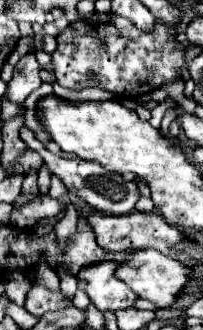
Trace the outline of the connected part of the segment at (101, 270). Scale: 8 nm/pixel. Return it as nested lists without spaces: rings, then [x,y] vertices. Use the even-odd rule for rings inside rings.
[[[94,264],[94,268],[82,268],[82,272],[78,272],[78,288],[82,288],[92,304],[102,312],[130,308],[138,298],[114,276],[114,266],[116,264]]]

